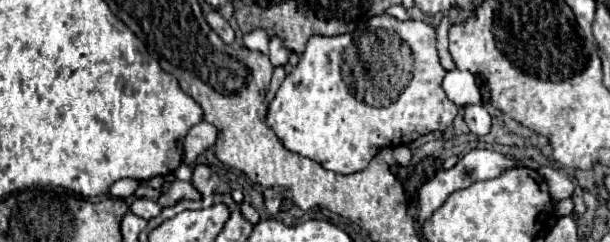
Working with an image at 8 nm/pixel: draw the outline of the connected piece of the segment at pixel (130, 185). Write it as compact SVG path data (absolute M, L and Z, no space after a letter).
M124 178L124 180L118 180L116 184L112 184L110 188L110 196L114 198L130 198L138 186L142 186L144 182L140 180L132 180L132 178Z

